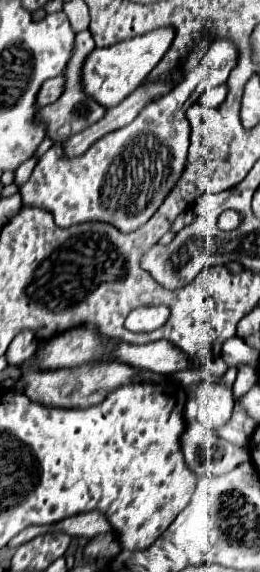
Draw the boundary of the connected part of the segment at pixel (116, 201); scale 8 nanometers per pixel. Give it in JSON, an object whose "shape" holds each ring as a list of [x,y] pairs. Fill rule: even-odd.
{"shape":[[[215,39],[199,65],[189,71],[171,93],[149,103],[133,123],[101,137],[75,159],[65,159],[61,155],[61,145],[53,145],[39,159],[31,179],[21,187],[23,205],[49,211],[59,227],[105,221],[129,233],[147,223],[185,169],[191,131],[185,119],[187,107],[193,105],[207,87],[223,85],[237,65],[237,57],[237,47],[229,39]],[[105,179],[109,179],[109,203]]]}

